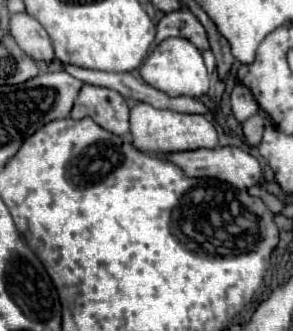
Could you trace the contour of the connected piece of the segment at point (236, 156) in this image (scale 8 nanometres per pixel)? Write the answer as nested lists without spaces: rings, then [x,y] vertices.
[[[238,147],[194,149],[168,155],[172,163],[184,169],[188,177],[214,177],[238,189],[248,189],[260,183],[262,169],[254,155]]]

